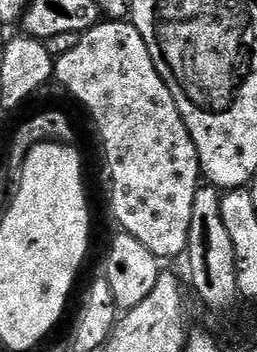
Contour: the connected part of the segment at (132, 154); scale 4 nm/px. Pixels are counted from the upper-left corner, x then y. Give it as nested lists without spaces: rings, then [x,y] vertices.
[[[104,20],[95,24],[92,29],[81,35],[78,46],[74,46],[66,54],[55,57],[54,80],[55,83],[60,83],[74,99],[81,100],[92,111],[92,116],[96,119],[96,128],[100,131],[101,142],[104,143],[104,156],[108,159],[108,172],[112,175],[112,216],[121,224],[119,227],[134,238],[138,238],[138,242],[142,242],[142,246],[146,246],[146,250],[150,250],[150,254],[154,254],[156,259],[161,262],[172,260],[175,256],[183,257],[188,250],[190,218],[194,211],[194,194],[202,183],[200,159],[198,150],[194,146],[194,138],[190,138],[190,130],[186,130],[186,122],[174,102],[174,94],[170,94],[166,82],[162,82],[162,74],[158,74],[158,66],[154,66],[154,58],[150,58],[150,50],[146,46],[142,34],[138,34],[138,30],[131,22],[122,20]]]

